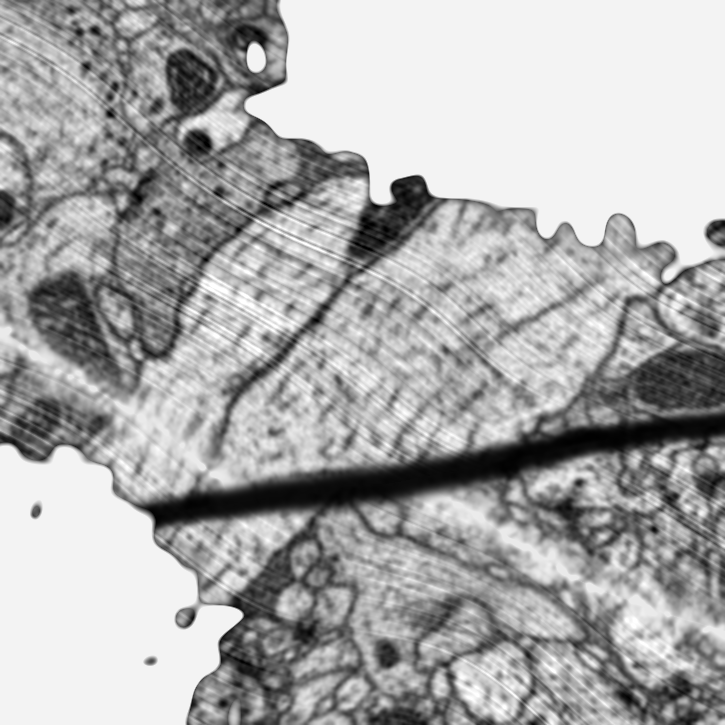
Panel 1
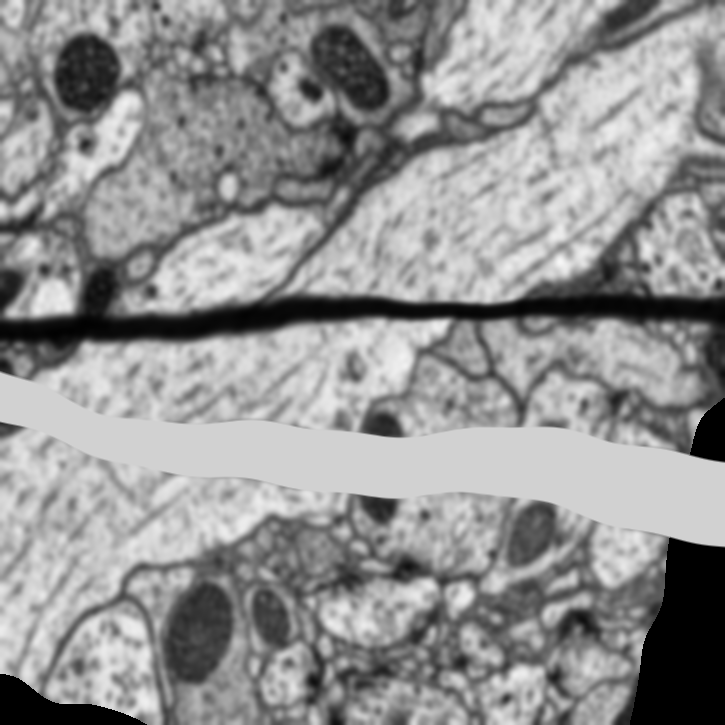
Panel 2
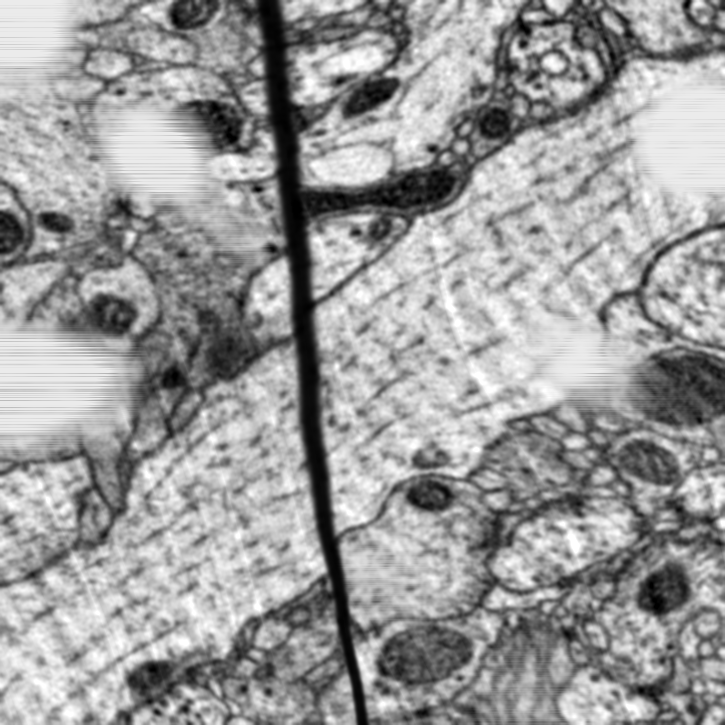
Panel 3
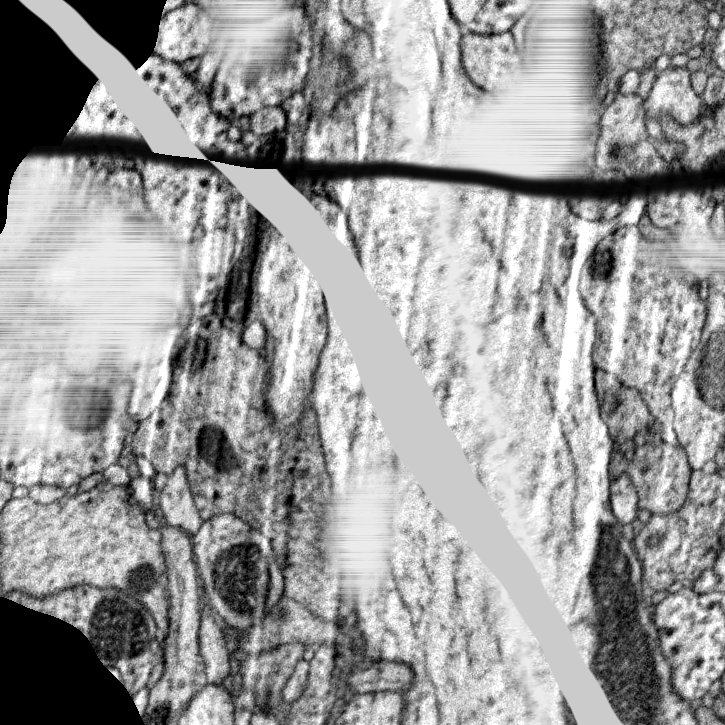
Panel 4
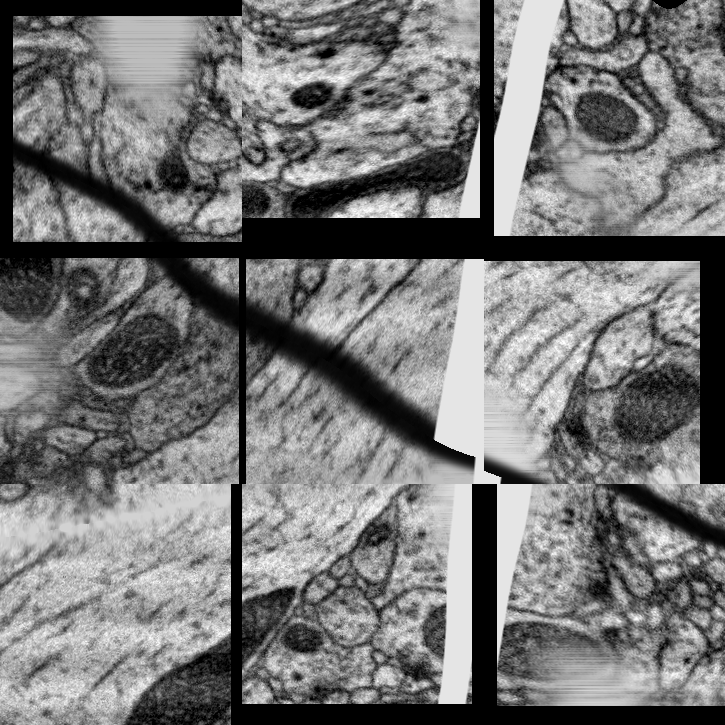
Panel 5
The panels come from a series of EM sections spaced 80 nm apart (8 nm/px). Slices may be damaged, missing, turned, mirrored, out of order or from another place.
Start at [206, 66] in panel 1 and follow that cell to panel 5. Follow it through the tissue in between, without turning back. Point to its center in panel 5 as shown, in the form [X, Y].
[143, 147]

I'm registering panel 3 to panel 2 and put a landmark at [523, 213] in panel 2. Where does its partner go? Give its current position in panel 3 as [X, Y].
[182, 591]

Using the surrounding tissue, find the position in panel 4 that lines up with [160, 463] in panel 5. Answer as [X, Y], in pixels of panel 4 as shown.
[364, 608]

